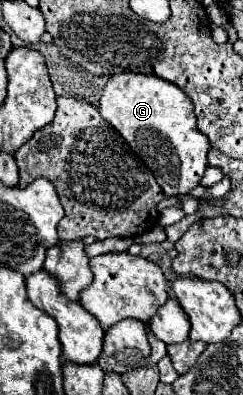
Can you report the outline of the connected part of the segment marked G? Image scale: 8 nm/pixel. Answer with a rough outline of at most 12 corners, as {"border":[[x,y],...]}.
{"border":[[133,72],[99,112],[183,196],[211,150],[183,90]]}

